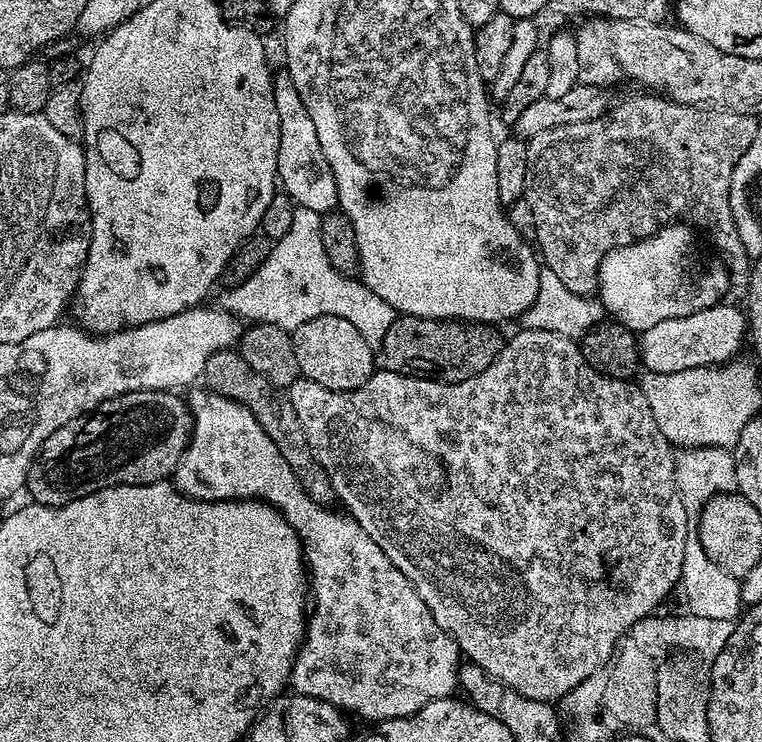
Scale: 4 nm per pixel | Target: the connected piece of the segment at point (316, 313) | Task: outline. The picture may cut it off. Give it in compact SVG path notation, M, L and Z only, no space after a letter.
M297 206L290 234L273 243L266 262L262 262L246 282L227 289L222 307L241 321L273 324L290 333L302 326L302 322L310 322L310 318L346 318L358 326L358 334L375 350L380 347L382 338L386 338L386 330L390 330L398 313L359 279L343 276L330 266L326 246L322 246L320 217L321 213Z

